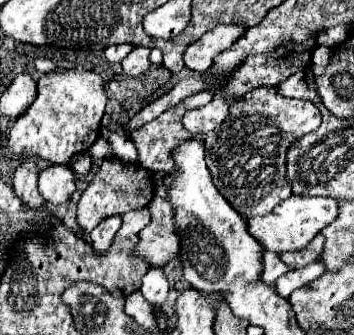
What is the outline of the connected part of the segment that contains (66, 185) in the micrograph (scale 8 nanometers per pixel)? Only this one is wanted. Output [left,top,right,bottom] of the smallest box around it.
[38,166,76,204]

